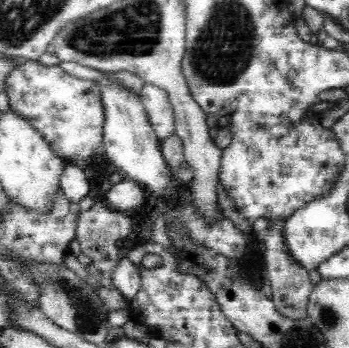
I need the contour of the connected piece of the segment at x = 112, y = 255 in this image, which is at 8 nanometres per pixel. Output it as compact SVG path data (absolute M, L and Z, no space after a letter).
M101 201L96 202L93 207L90 207L89 211L80 213L75 239L80 244L80 252L91 259L96 271L104 275L104 277L111 277L122 257L120 243L128 243L131 232L130 217L126 217L120 212L112 211L104 201Z

